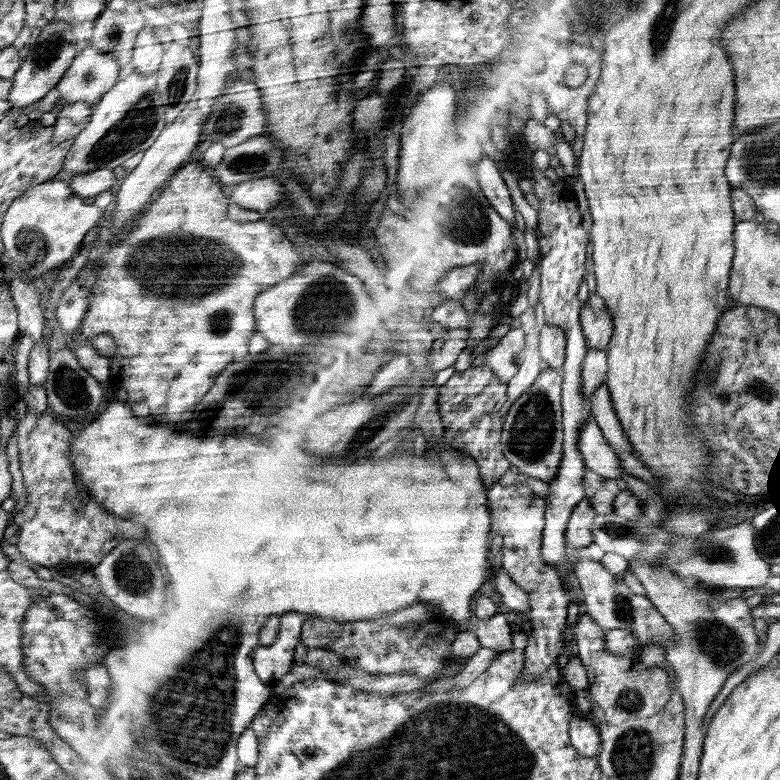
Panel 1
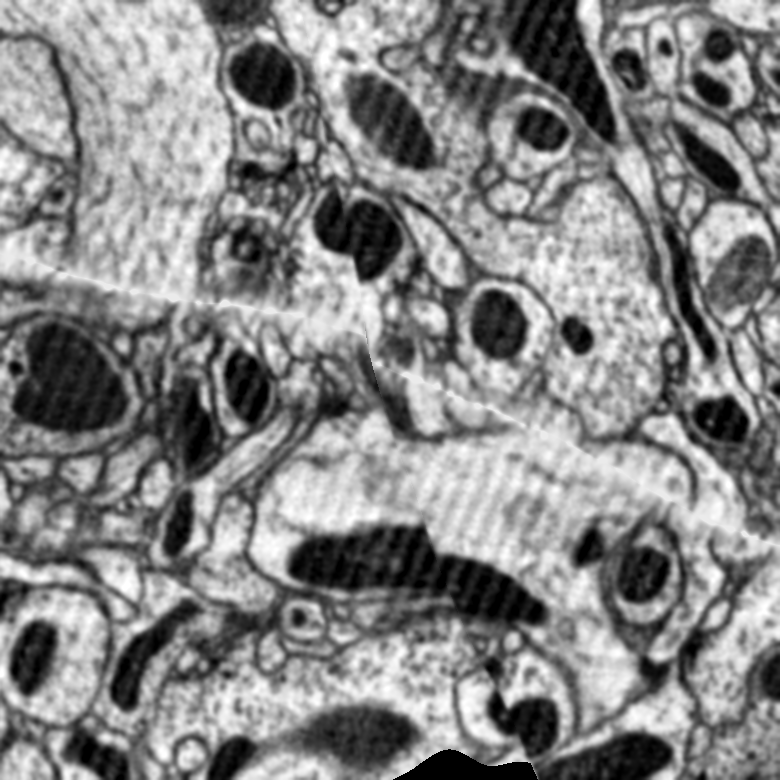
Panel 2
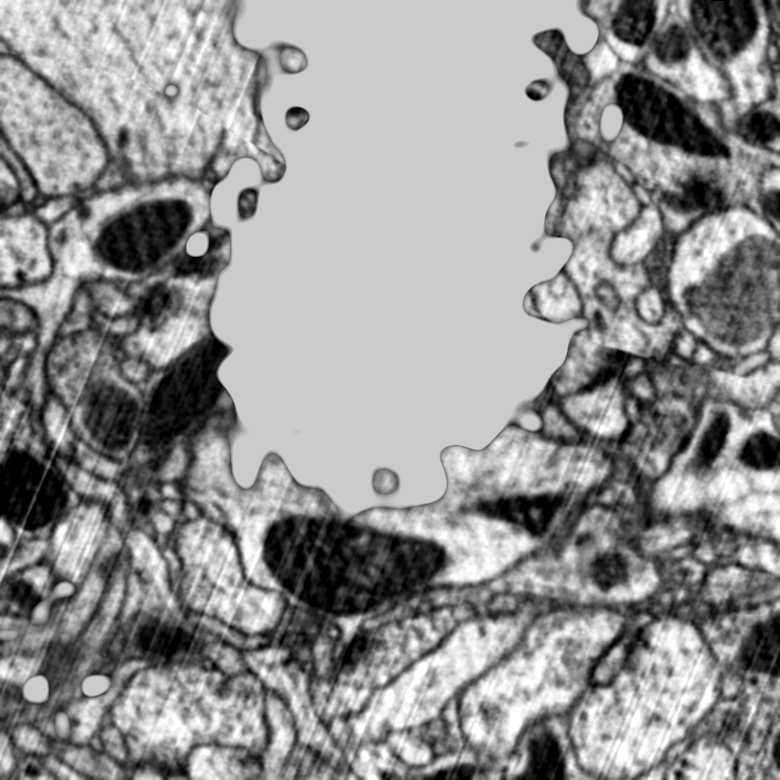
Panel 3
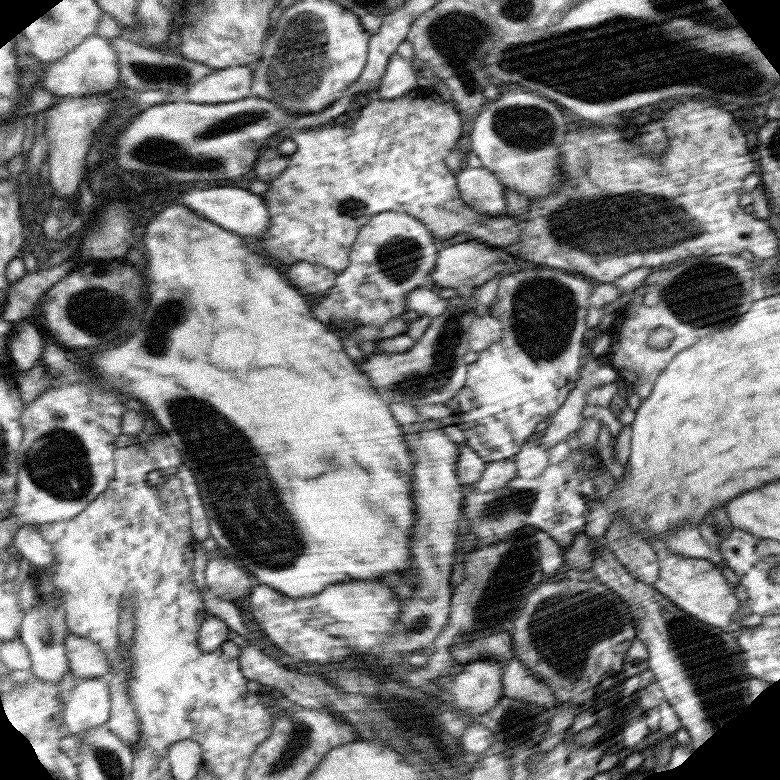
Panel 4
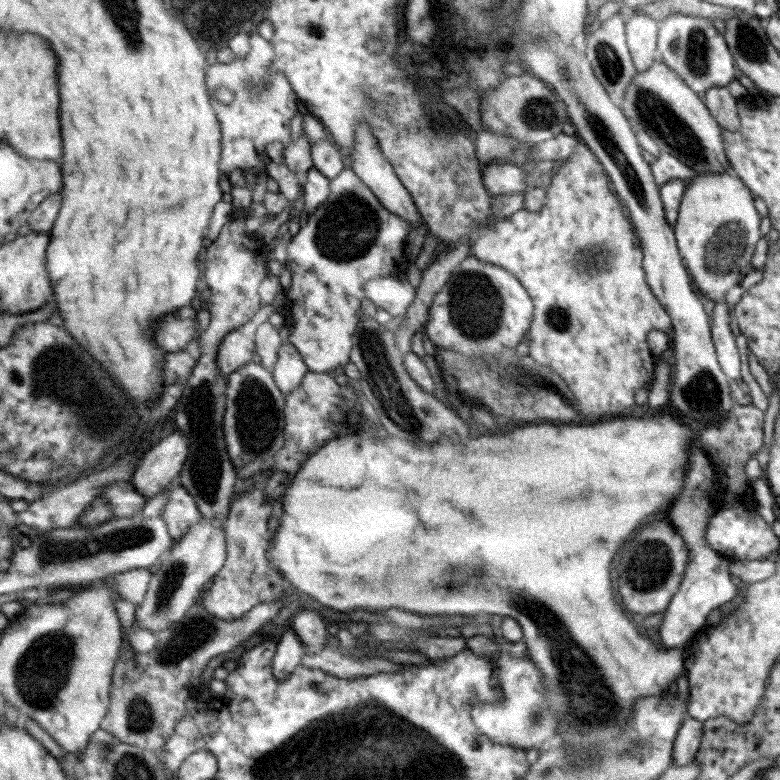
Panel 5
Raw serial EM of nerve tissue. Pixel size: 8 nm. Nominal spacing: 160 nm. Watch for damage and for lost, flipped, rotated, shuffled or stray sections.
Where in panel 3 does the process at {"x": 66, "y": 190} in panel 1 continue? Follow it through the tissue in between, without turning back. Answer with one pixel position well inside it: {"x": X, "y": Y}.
{"x": 727, "y": 275}

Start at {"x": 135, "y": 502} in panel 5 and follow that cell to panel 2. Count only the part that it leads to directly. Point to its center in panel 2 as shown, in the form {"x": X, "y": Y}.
{"x": 82, "y": 472}

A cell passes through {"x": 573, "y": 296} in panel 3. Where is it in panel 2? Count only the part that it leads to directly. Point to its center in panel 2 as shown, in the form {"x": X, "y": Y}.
{"x": 500, "y": 330}

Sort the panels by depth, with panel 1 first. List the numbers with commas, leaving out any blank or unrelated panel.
1, 5, 2, 4, 3

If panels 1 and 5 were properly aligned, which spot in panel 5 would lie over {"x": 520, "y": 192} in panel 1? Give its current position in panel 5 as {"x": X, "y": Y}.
{"x": 280, "y": 208}

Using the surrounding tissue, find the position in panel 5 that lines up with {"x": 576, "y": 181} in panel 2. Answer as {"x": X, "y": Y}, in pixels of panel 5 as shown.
{"x": 564, "y": 165}

